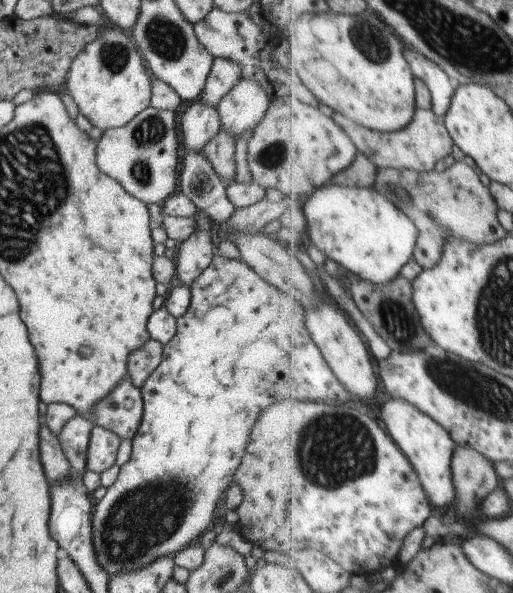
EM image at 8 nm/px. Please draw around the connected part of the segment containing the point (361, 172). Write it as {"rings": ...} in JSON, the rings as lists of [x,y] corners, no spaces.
{"rings":[[[357,150],[355,162],[345,171],[335,174],[325,184],[341,184],[345,186],[374,186],[379,166],[373,160],[369,160],[361,150]]]}

